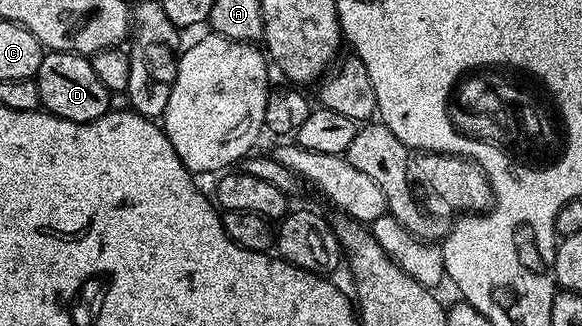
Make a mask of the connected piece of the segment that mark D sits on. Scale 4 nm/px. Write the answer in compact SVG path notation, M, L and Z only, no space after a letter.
M47 51L34 81L41 93L42 110L48 115L56 115L65 121L88 123L107 114L112 106L112 92L107 91L105 85L101 85L97 73L93 73L90 58L86 55L68 51Z

